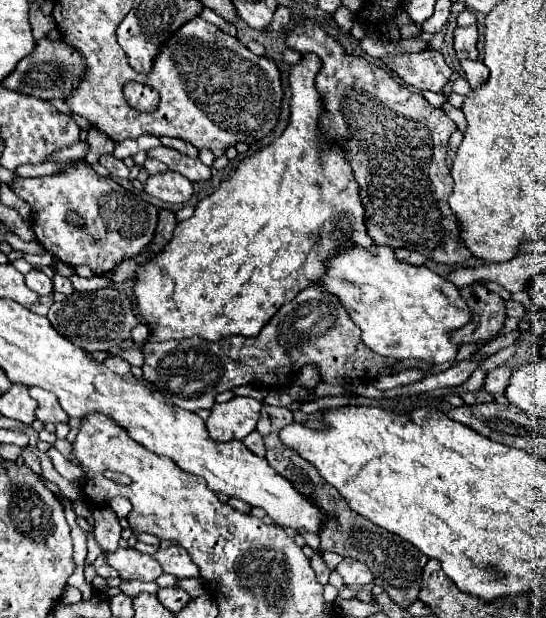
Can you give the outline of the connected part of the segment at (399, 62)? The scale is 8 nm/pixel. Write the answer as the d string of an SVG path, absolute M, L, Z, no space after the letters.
M424 49L422 53L410 55L386 55L382 59L406 81L406 85L412 85L420 91L428 89L434 93L442 93L444 85L452 77L452 69L446 65L442 53L434 49Z

